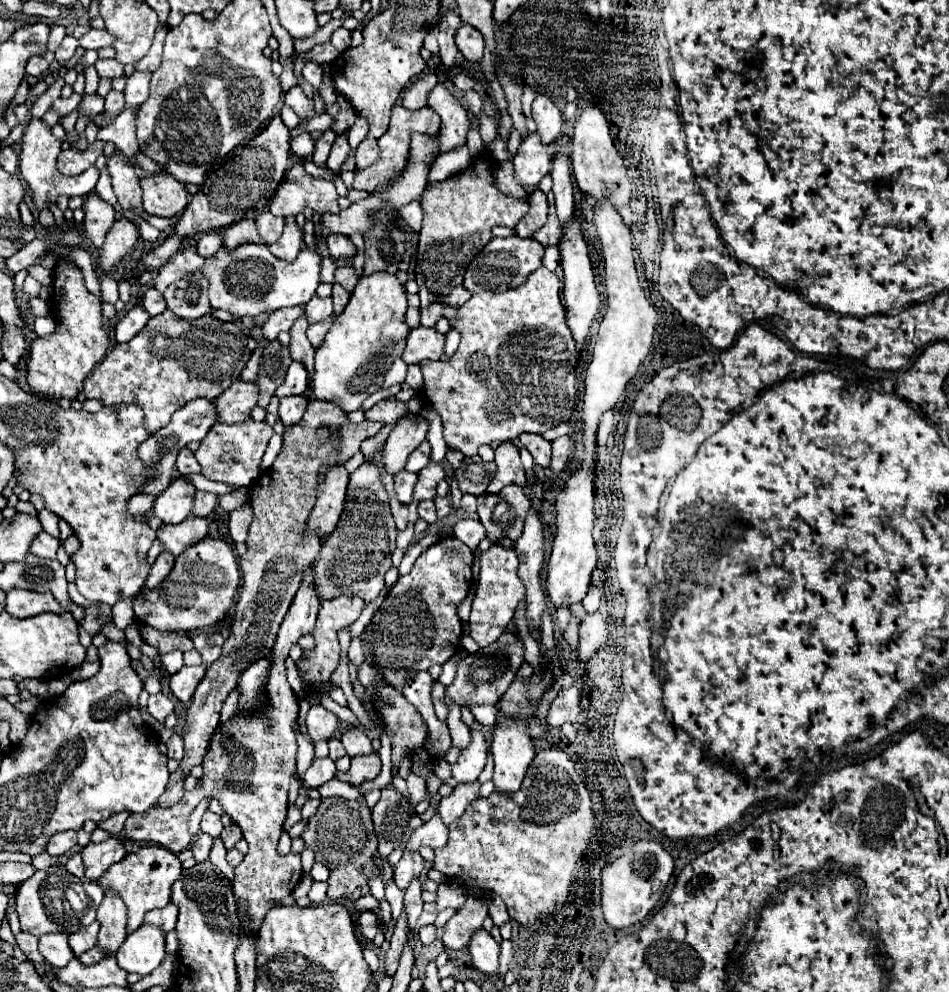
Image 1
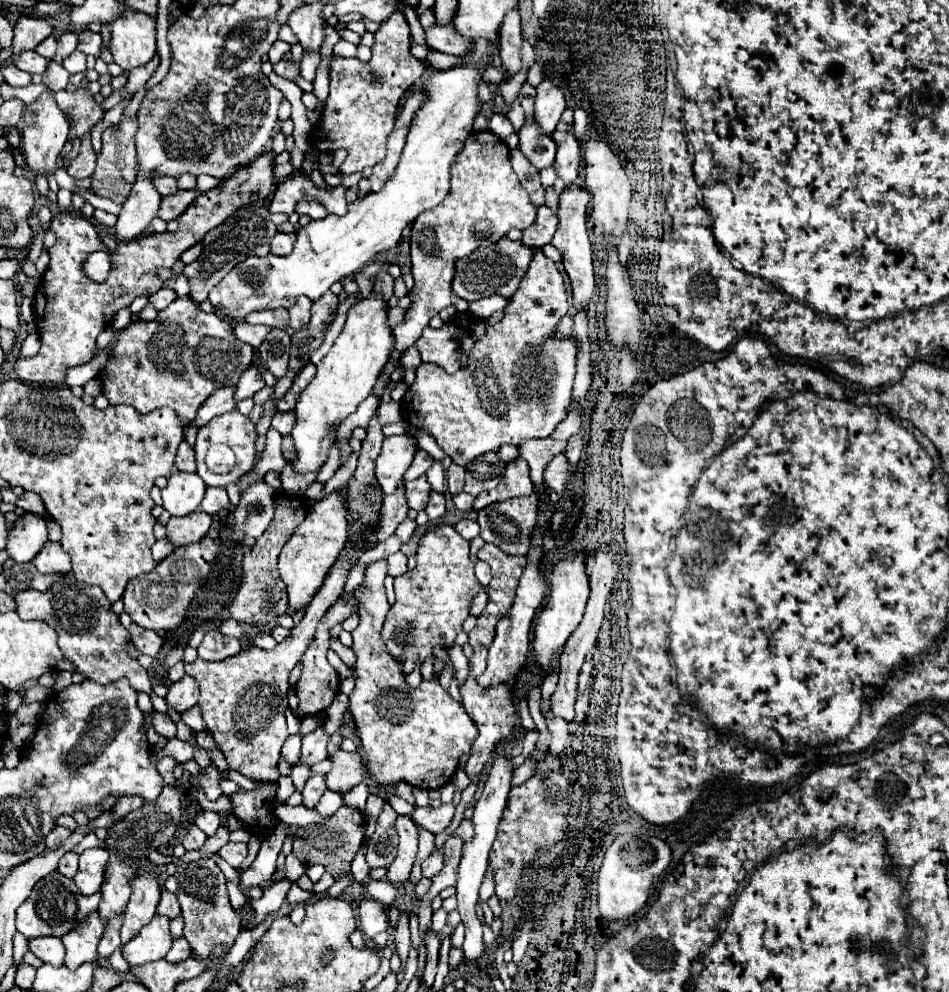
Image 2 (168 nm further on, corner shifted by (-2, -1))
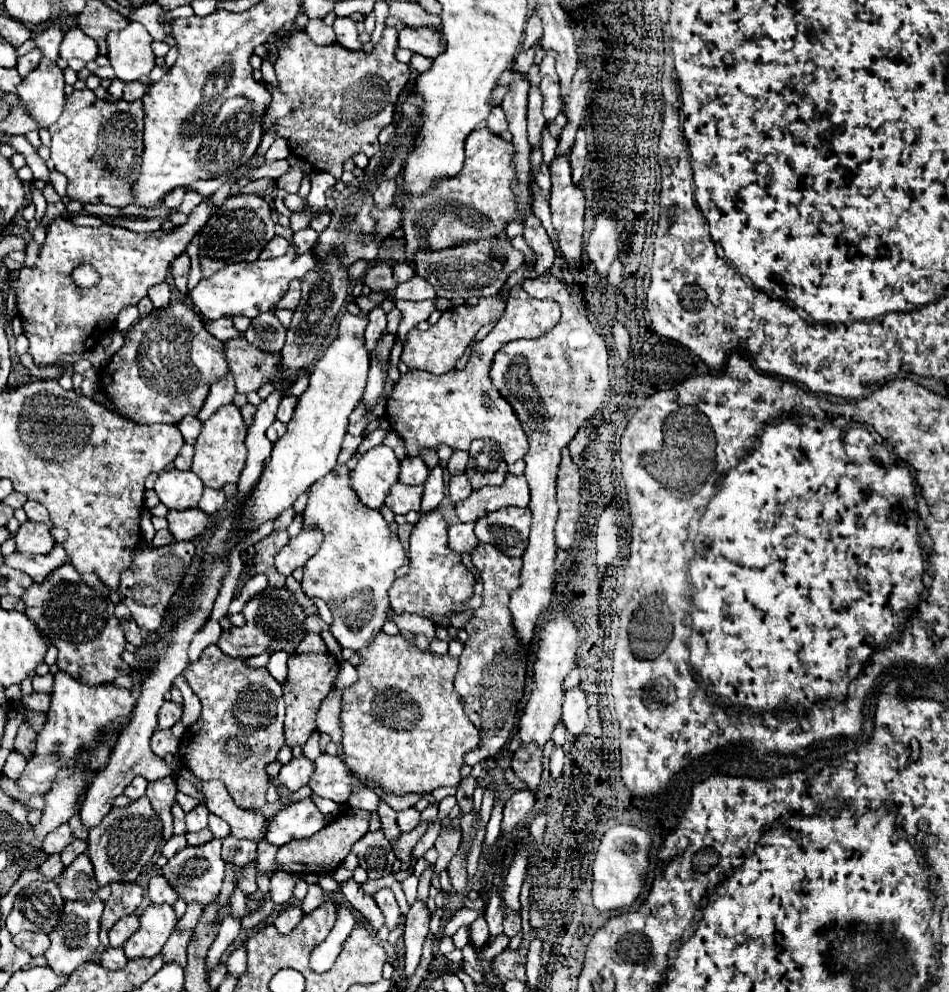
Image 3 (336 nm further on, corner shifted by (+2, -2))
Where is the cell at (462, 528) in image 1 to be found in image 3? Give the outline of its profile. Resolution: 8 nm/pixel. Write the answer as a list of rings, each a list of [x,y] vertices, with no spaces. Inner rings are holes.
[[[455,524],[449,526],[449,546],[453,546],[453,550],[457,550],[459,554],[469,552],[473,546],[477,546],[477,538],[473,534],[473,524]]]

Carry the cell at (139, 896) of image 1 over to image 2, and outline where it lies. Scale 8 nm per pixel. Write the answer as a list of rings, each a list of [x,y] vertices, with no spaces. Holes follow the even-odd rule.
[[[155,873],[139,875],[131,883],[131,899],[125,909],[125,923],[121,927],[121,941],[123,945],[131,941],[143,925],[147,925],[157,911],[157,903],[161,899],[159,879]]]

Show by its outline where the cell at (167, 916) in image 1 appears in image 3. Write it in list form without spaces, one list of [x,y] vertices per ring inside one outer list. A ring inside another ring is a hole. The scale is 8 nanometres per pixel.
[[[155,876],[149,880],[149,898],[153,904],[175,904],[177,894],[173,894],[173,888],[165,882],[163,876]]]

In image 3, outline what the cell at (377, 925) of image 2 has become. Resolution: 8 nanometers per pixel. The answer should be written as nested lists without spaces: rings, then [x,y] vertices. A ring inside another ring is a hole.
[[[355,880],[343,882],[341,892],[343,892],[343,896],[349,900],[349,904],[369,922],[369,926],[371,926],[375,932],[383,926],[383,914],[381,914],[377,902],[373,900],[373,896],[365,894]]]

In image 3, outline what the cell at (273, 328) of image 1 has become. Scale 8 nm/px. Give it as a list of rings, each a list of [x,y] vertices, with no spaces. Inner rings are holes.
[[[225,316],[225,318],[219,318],[219,320],[207,320],[207,326],[209,326],[209,332],[219,338],[221,342],[227,342],[227,340],[233,340],[237,336],[241,336],[241,332],[233,326],[233,318]]]

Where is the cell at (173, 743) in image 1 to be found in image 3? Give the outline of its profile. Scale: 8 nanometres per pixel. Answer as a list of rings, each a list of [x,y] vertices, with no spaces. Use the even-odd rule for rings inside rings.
[[[173,776],[149,782],[147,786],[147,796],[151,800],[151,806],[155,808],[155,812],[161,816],[163,820],[163,834],[165,840],[169,840],[173,836],[173,814],[171,814],[171,806],[177,800],[177,786]]]

